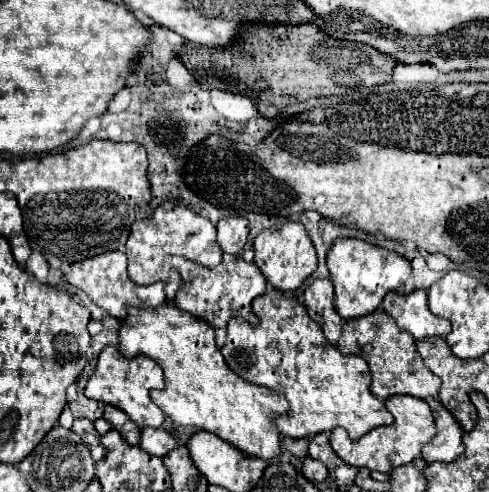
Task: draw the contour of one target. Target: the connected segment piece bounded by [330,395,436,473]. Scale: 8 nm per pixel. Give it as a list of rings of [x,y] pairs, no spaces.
[[[394,395],[384,401],[386,409],[394,415],[394,423],[388,427],[376,427],[368,431],[358,441],[352,441],[344,429],[334,429],[330,435],[330,445],[336,451],[336,455],[354,467],[366,467],[370,471],[392,471],[394,467],[412,463],[416,457],[420,457],[420,451],[428,439],[436,433],[432,411],[426,401],[410,395]]]

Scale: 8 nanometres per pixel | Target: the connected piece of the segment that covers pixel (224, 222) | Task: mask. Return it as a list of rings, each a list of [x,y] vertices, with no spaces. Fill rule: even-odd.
[[[224,217],[216,225],[218,245],[228,255],[240,255],[248,237],[248,219],[246,217]]]

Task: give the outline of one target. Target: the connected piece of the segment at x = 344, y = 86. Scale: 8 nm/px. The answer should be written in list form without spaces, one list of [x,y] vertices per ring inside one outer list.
[[[304,23],[296,27],[252,27],[248,31],[248,39],[244,43],[236,43],[236,47],[200,47],[194,49],[186,45],[178,53],[178,59],[182,65],[192,73],[196,83],[206,85],[208,89],[224,89],[230,93],[240,93],[252,99],[254,103],[302,103],[310,95],[338,95],[338,93],[352,93],[356,85],[378,85],[388,83],[390,73],[396,67],[394,59],[388,59],[388,55],[362,45],[362,43],[350,43],[332,39],[324,31],[316,29],[314,23]]]

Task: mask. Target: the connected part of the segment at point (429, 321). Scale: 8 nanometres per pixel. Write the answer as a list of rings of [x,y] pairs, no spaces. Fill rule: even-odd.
[[[392,291],[384,297],[382,311],[386,311],[396,325],[408,331],[416,341],[426,337],[446,337],[450,331],[448,319],[430,313],[426,291],[414,291],[410,295],[398,295]]]

